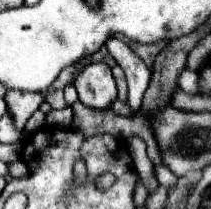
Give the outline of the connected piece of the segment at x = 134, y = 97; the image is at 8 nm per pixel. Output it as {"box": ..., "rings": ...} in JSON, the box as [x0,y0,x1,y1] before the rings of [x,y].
{"box":[107,37,151,111],"rings":[[[117,37],[109,39],[107,45],[109,53],[115,57],[115,61],[123,67],[125,71],[125,77],[127,77],[127,83],[129,83],[129,97],[127,97],[127,103],[131,105],[133,111],[137,111],[141,107],[141,99],[143,99],[143,93],[149,85],[149,79],[151,79],[151,71],[147,69],[147,65]]]}

